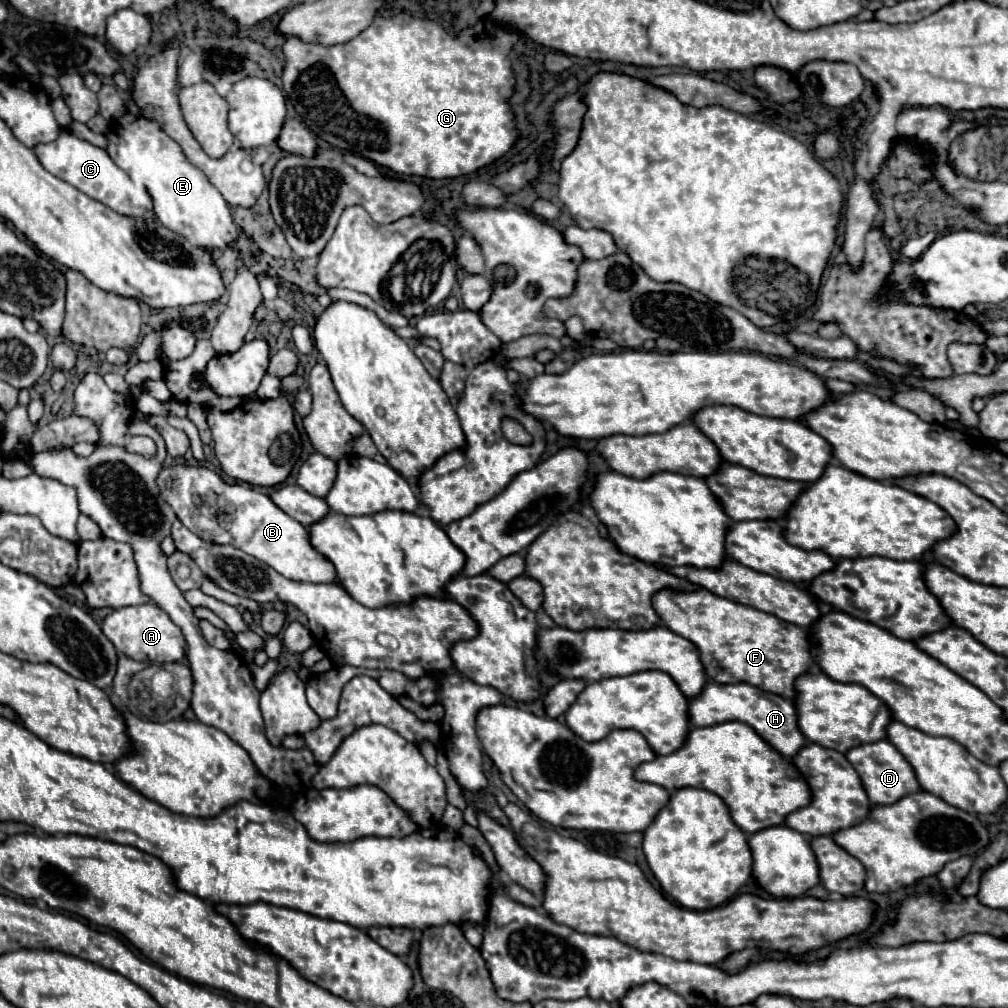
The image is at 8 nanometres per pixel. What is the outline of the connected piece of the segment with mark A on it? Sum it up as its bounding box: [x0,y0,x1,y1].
[102,602,186,664]

